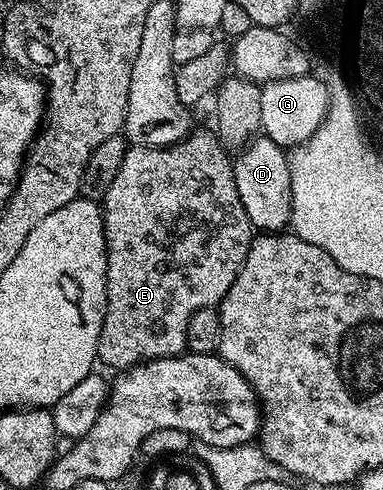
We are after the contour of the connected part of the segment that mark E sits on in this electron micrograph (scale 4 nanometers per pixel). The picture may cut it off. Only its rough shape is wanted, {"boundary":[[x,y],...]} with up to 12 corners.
{"boundary":[[215,131],[104,195],[115,370],[179,356],[254,229]]}

